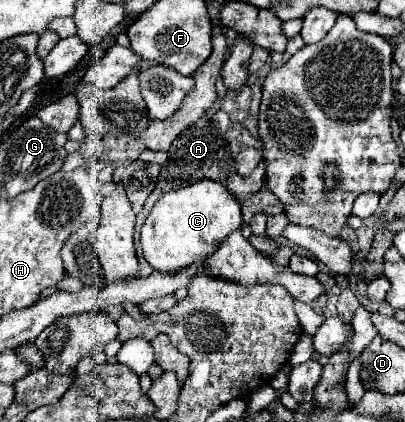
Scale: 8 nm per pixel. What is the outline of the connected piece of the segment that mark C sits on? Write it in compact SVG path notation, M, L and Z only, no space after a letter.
M198 181L178 191L170 191L156 201L142 227L140 243L144 259L156 271L176 271L190 265L202 265L202 259L212 253L218 243L242 227L242 213L238 199L218 181Z

